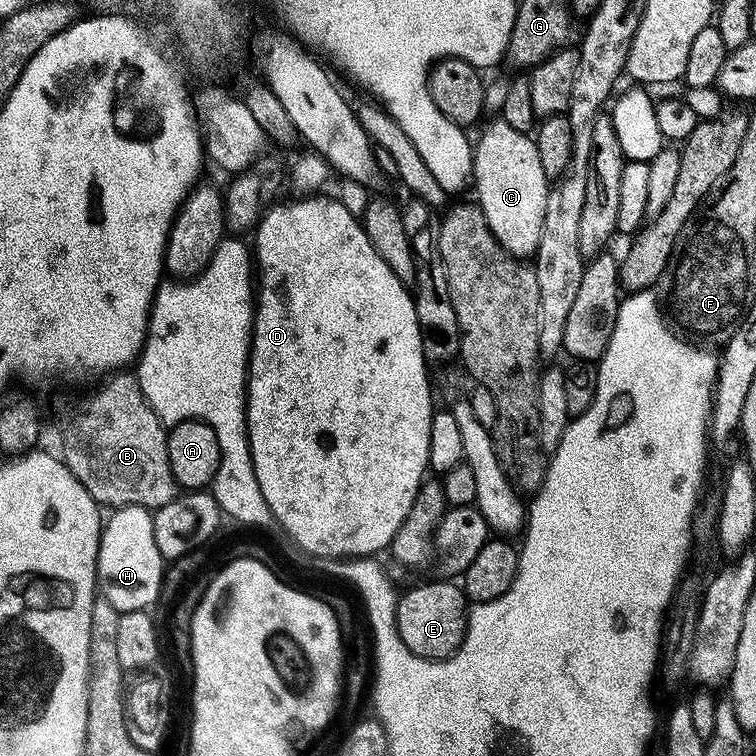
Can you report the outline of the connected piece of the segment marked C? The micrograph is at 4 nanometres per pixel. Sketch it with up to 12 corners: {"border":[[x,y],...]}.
{"border":[[501,118],[475,137],[475,199],[511,256],[535,257],[550,177]]}

